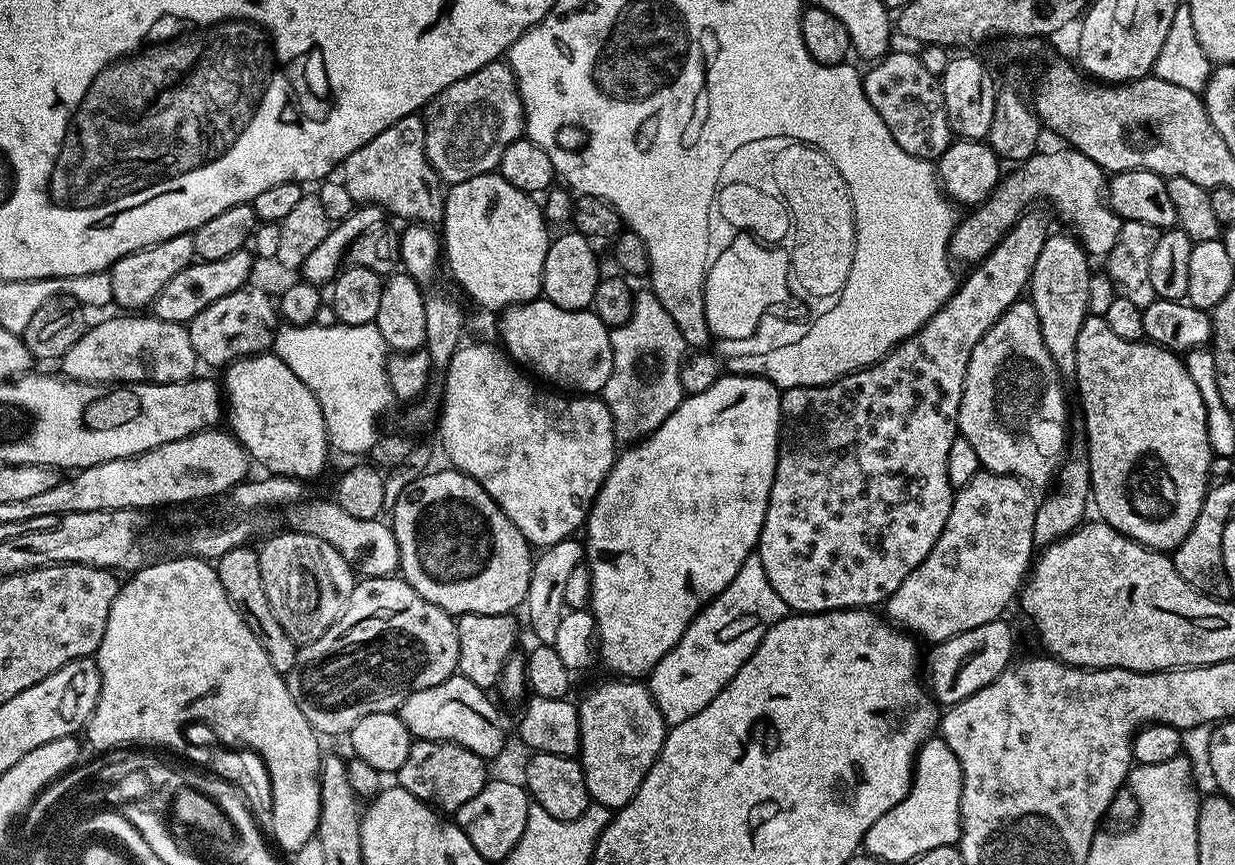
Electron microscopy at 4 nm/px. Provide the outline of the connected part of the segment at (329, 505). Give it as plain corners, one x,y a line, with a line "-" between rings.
305,498
298,504
287,505
287,512
287,527
291,531
314,534
314,538
330,542
330,546
334,546
334,550
338,550
338,554
342,554
342,558
346,558
346,562
352,565
361,577
390,576
399,569
400,551
392,533
391,523
384,521
383,524
383,519
380,518
375,520
354,518
351,514
346,514
346,510
342,510
342,506
338,506
332,498
328,500

